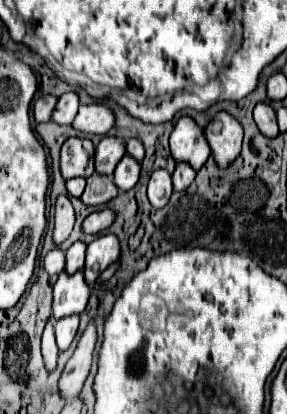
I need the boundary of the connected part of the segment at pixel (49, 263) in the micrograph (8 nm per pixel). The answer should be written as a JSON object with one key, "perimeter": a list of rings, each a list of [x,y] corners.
{"perimeter":[[[54,248],[44,256],[44,268],[48,274],[60,274],[64,270],[64,250]]]}

